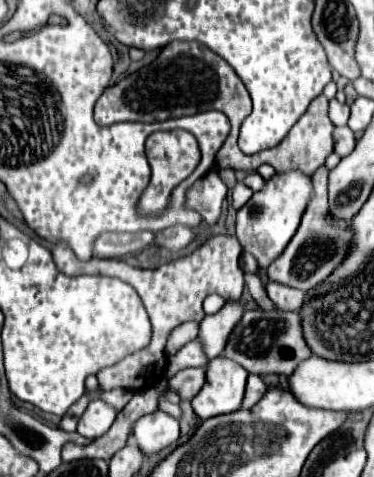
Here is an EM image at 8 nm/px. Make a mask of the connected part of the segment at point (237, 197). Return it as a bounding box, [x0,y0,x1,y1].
[232,183,252,209]

